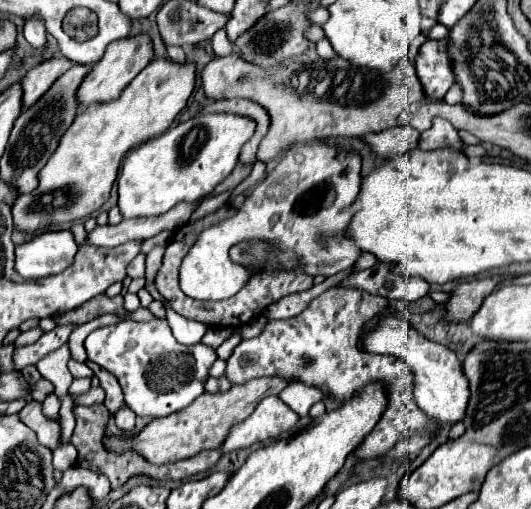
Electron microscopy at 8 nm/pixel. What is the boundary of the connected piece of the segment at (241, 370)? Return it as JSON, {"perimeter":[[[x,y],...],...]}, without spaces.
{"perimeter":[[[329,288],[319,298],[315,298],[299,316],[289,320],[271,320],[259,336],[237,344],[227,358],[225,378],[231,384],[245,384],[261,376],[297,378],[303,384],[313,384],[327,396],[335,396],[339,400],[349,400],[355,392],[375,380],[385,382],[389,392],[389,408],[383,412],[381,420],[367,436],[367,440],[363,440],[363,444],[355,450],[355,454],[361,458],[377,458],[393,448],[395,442],[417,432],[425,432],[425,424],[429,424],[413,400],[411,384],[405,378],[405,364],[393,356],[365,354],[357,350],[359,330],[381,308],[385,308],[385,304],[387,298],[373,296],[359,288]]]}

